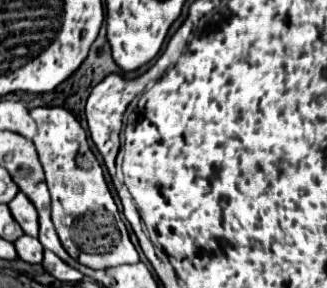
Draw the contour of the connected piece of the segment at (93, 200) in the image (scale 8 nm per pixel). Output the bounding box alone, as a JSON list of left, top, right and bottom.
[29,107,139,269]

